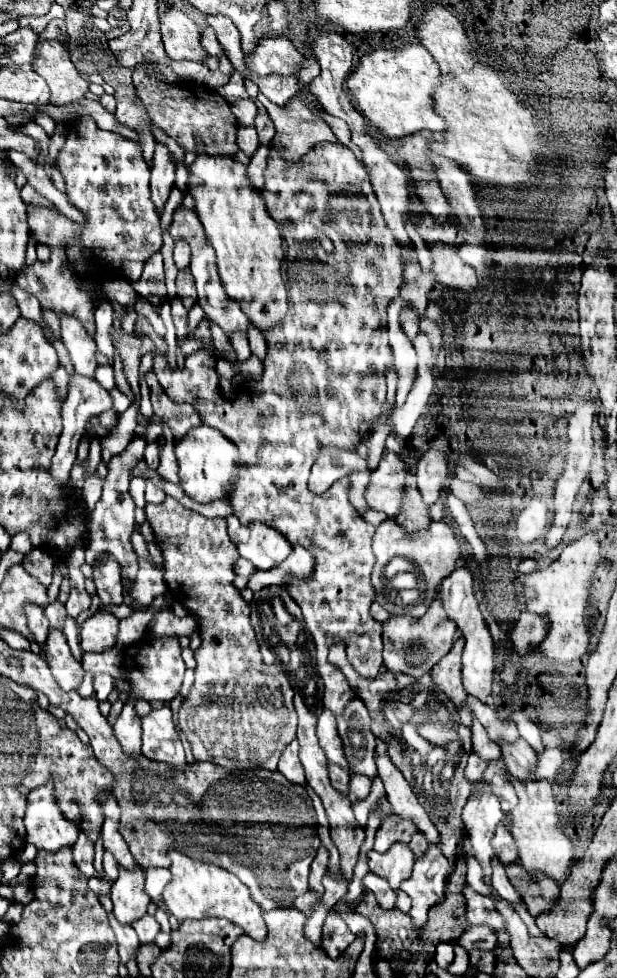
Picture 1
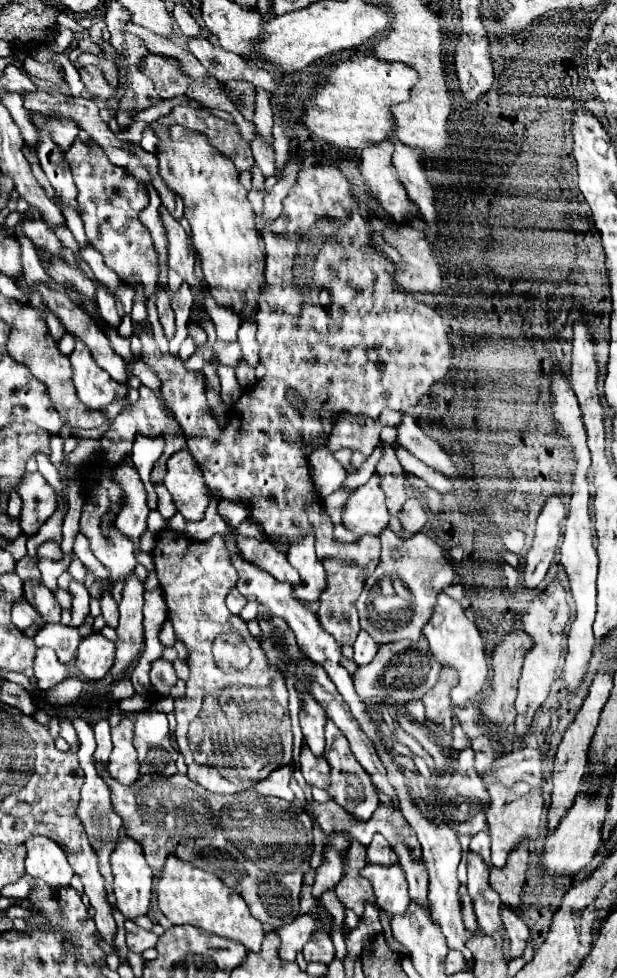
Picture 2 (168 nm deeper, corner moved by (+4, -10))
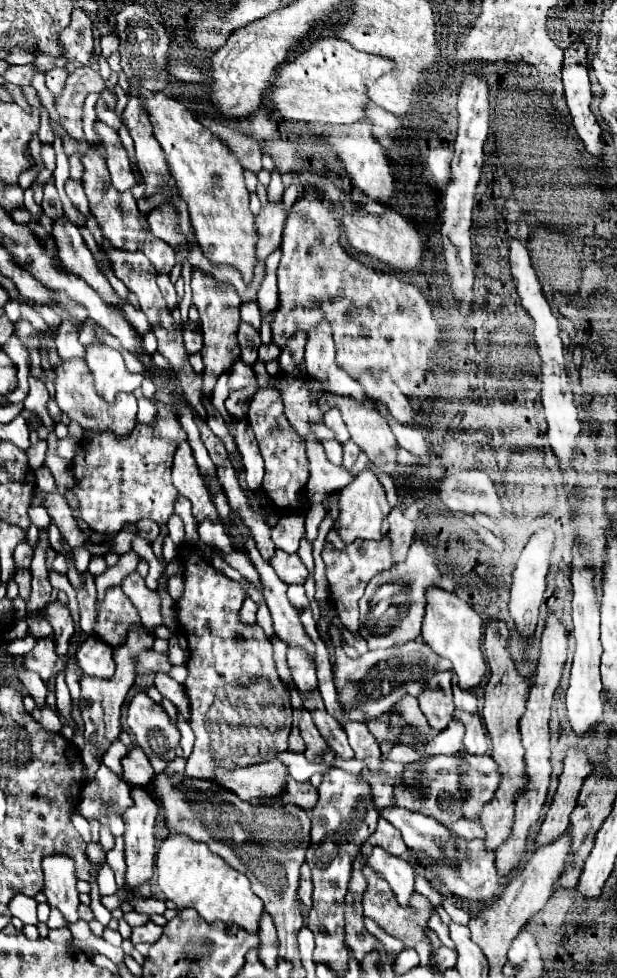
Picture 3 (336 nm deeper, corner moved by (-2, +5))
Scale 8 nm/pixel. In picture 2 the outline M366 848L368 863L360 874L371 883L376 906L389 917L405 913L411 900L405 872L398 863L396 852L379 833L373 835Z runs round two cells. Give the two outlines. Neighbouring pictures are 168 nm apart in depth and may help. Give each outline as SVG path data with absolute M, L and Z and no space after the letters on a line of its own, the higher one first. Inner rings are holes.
M376 833L373 835L372 842L368 844L367 861L370 864L379 866L392 866L398 863L398 857L393 847L383 835Z
M367 863L360 874L371 883L380 911L385 911L389 917L406 912L411 900L405 872L399 863L392 866Z

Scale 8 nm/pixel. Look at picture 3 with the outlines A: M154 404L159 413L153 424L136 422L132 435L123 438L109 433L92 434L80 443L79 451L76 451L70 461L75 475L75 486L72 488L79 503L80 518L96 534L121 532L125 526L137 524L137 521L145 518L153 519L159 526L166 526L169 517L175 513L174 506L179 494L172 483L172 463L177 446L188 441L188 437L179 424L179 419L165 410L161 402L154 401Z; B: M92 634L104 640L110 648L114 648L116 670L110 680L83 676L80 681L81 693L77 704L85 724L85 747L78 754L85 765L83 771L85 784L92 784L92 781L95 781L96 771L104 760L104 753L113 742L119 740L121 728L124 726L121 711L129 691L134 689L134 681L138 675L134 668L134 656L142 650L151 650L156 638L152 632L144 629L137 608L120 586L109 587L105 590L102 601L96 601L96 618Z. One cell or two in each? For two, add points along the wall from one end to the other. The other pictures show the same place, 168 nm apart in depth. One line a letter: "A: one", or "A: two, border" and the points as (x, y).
A: one
B: two, border (143, 629), (133, 629), (124, 641), (114, 648)

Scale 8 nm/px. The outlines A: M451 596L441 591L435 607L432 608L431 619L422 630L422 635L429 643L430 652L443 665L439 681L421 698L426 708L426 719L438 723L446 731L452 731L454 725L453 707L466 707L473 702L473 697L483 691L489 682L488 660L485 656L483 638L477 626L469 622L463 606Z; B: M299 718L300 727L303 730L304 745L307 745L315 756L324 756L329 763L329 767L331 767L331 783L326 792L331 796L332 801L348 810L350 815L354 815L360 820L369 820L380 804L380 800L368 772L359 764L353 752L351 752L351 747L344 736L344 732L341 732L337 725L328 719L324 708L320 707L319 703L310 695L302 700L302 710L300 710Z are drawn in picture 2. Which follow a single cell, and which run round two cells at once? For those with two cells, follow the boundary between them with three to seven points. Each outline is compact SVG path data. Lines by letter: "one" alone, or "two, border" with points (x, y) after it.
A: two, border (443, 665), (451, 666), (457, 671), (457, 682), (450, 693), (450, 700), (454, 705)
B: two, border (328, 719), (324, 728), (325, 744), (323, 755)

